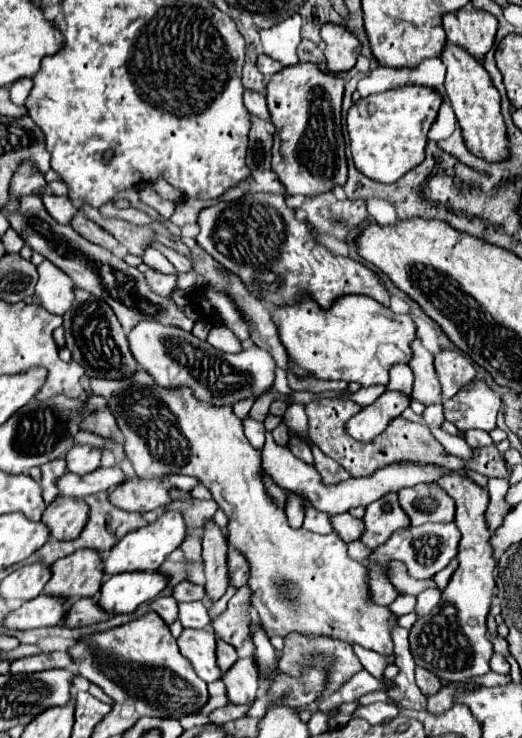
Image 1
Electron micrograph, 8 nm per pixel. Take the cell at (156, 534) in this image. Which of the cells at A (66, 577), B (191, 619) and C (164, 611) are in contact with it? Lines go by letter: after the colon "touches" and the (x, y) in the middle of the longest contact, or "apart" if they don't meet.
A: touches (102, 567)
B: apart
C: apart

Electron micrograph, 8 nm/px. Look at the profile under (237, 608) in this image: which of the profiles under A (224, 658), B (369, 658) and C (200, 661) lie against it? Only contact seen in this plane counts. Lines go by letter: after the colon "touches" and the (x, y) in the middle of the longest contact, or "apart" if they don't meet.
A: touches (227, 643)
B: apart
C: touches (213, 632)

